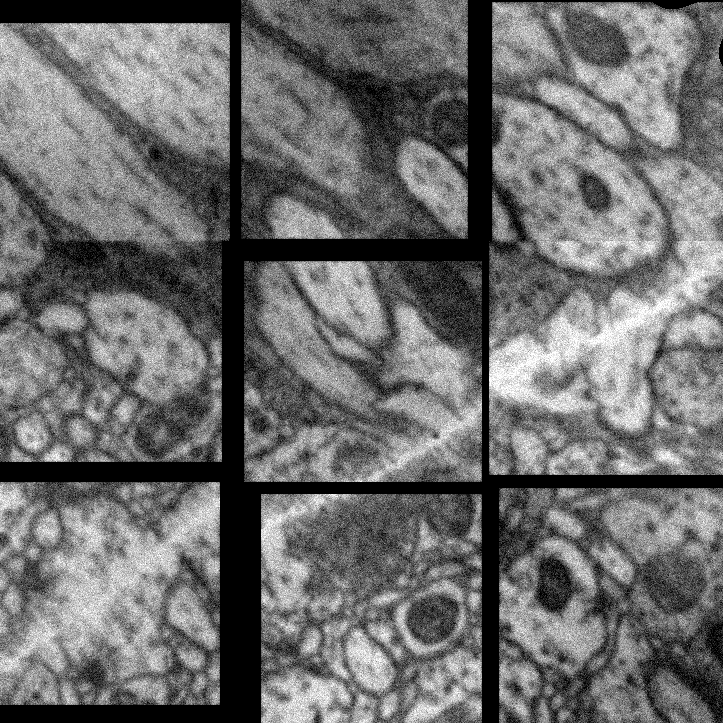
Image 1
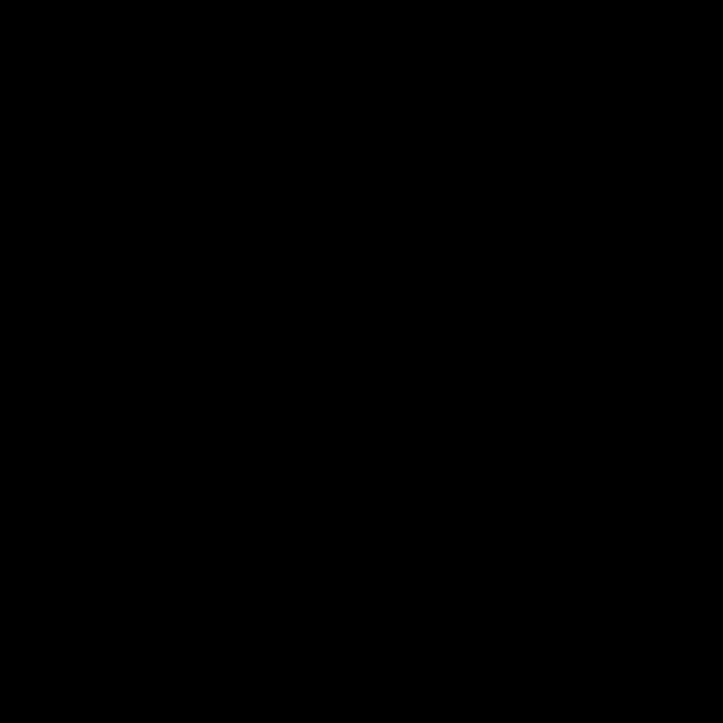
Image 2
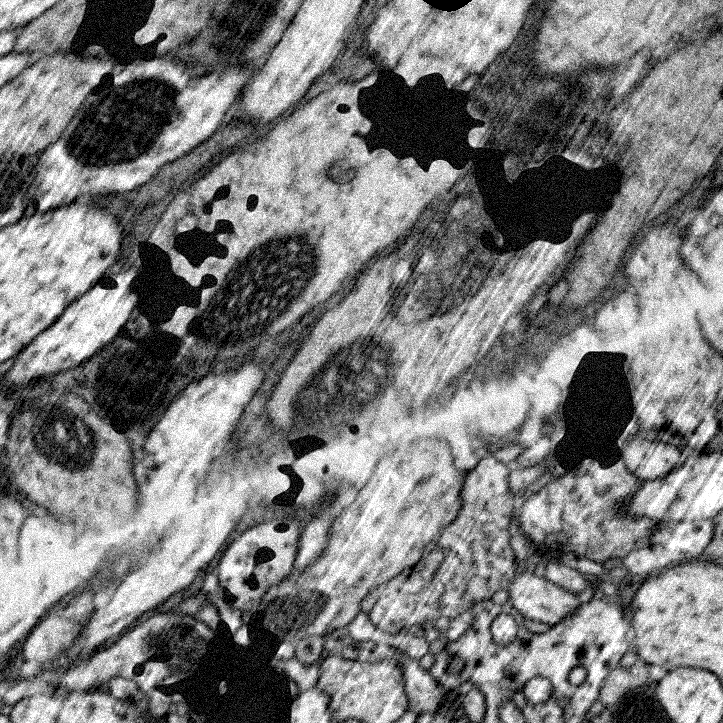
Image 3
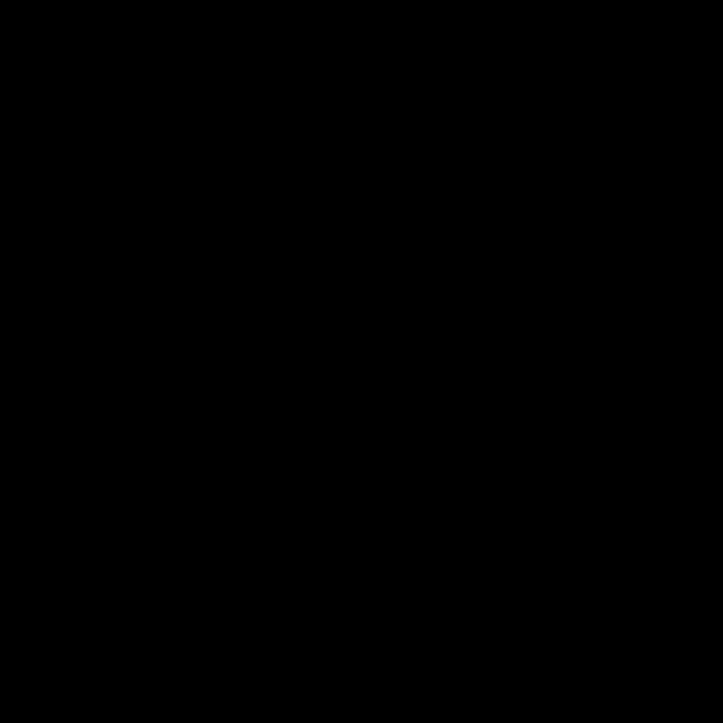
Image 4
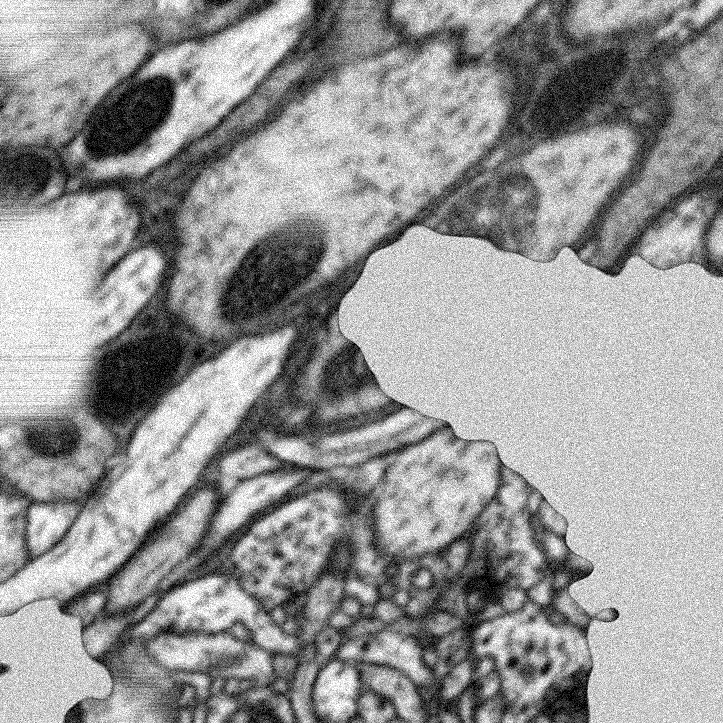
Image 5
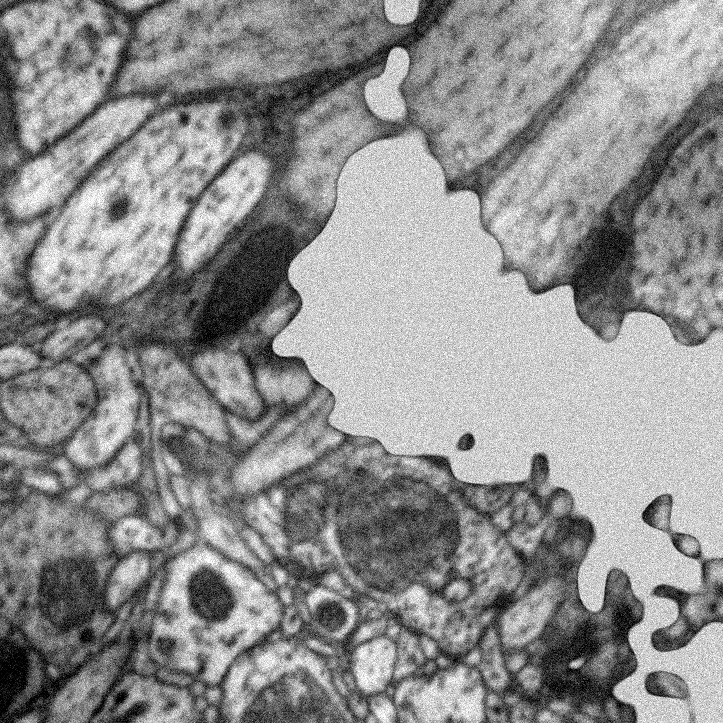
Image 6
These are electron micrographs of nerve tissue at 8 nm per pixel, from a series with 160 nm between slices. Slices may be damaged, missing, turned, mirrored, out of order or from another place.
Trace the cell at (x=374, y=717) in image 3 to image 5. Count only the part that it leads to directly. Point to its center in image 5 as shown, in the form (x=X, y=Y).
(x=407, y=703)

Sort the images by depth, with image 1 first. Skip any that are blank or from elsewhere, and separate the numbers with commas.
1, 6, 5, 3

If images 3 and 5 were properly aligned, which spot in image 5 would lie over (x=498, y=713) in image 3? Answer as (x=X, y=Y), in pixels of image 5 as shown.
(x=508, y=709)

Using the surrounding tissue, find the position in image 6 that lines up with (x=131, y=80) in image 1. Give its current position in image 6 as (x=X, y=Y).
(x=571, y=38)

